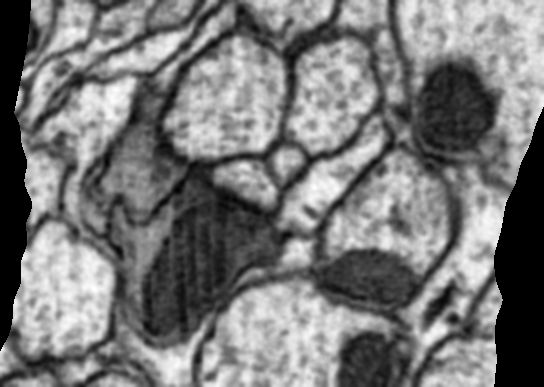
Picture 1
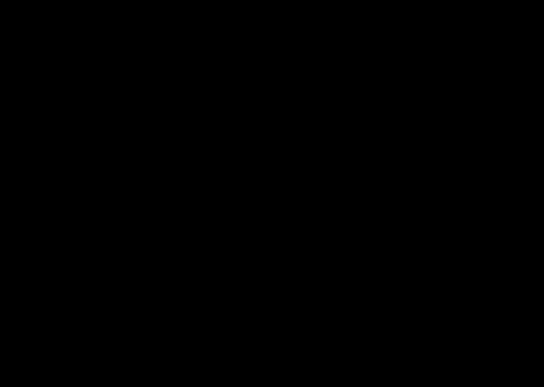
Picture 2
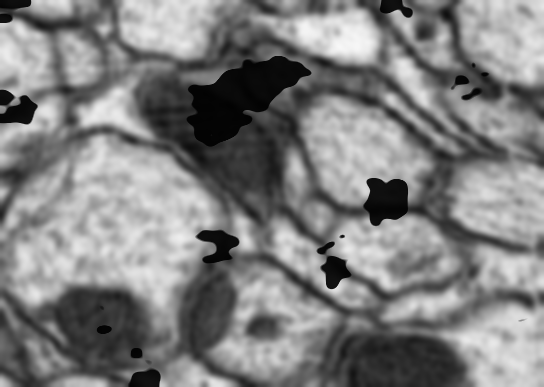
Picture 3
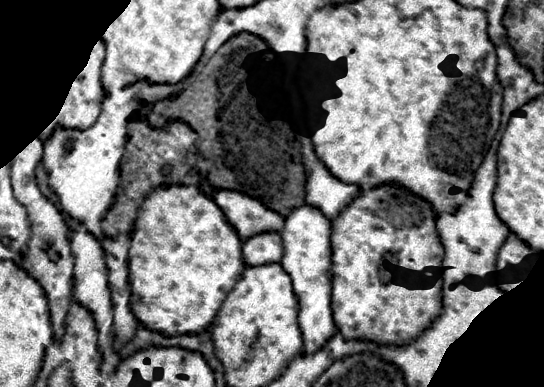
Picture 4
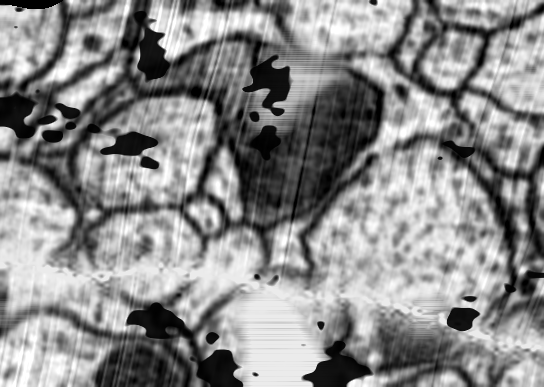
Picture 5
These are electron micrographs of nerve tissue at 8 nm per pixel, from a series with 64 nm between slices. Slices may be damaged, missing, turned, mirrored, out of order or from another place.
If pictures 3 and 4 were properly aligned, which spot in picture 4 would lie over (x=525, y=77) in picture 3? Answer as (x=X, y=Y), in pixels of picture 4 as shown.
(x=30, y=356)

